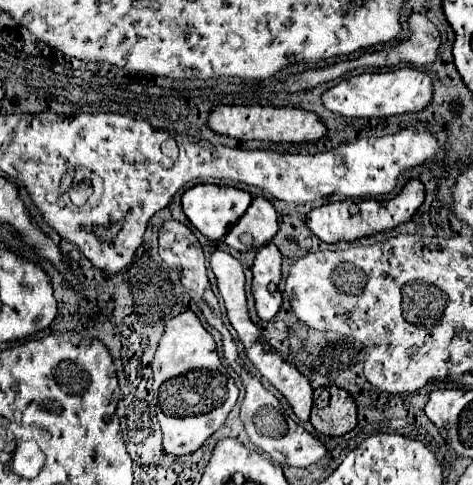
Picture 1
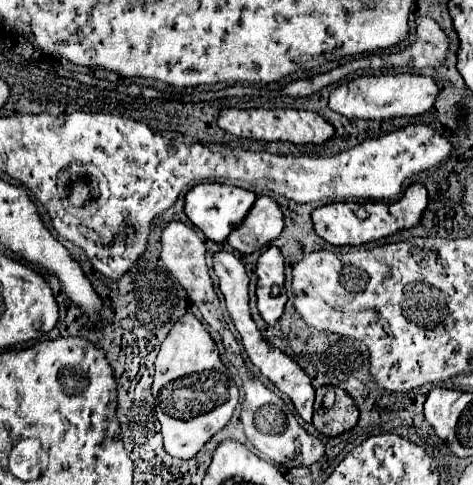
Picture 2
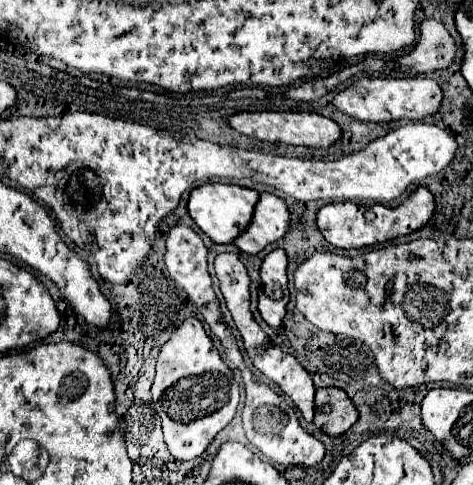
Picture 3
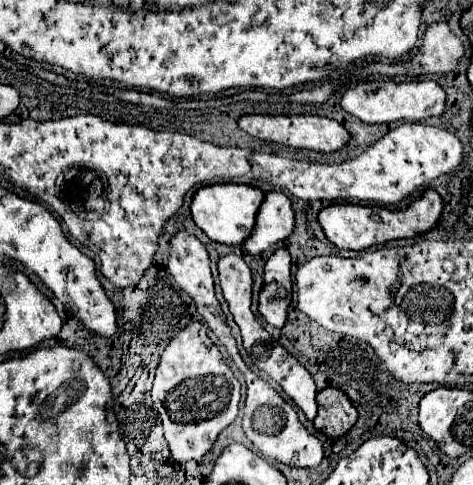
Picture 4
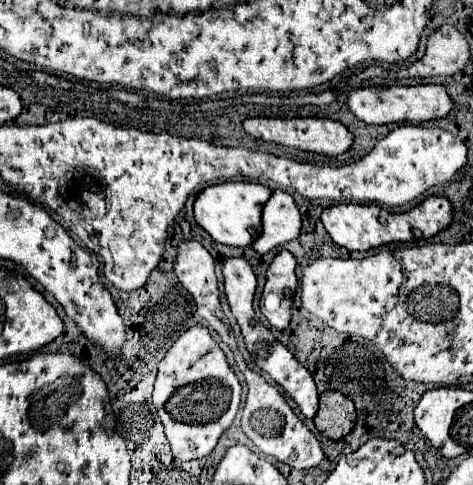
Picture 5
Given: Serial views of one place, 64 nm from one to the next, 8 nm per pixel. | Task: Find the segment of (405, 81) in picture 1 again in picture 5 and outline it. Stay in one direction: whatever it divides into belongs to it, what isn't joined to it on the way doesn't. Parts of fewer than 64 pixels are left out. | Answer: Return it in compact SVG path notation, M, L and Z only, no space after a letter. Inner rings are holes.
M416 84L416 86L376 86L356 88L348 94L350 112L366 124L396 124L410 122L418 124L424 120L444 118L452 110L452 100L440 84Z

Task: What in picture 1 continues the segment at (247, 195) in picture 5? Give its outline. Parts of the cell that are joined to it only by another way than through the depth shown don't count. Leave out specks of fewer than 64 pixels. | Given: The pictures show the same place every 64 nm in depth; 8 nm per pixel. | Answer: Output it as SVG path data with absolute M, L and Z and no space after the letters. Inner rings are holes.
M196 184L188 188L182 194L182 210L208 240L222 240L224 234L236 224L236 220L246 212L250 206L252 196L244 190L238 188L228 188L228 186L216 186L216 184Z

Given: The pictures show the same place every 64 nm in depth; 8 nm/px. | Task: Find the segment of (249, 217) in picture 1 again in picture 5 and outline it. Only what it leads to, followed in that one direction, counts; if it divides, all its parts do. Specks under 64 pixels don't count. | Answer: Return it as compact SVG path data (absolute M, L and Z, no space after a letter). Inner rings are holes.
M274 190L262 210L262 232L260 238L252 242L252 248L258 254L266 254L272 248L298 238L300 228L302 220L294 198L282 190Z

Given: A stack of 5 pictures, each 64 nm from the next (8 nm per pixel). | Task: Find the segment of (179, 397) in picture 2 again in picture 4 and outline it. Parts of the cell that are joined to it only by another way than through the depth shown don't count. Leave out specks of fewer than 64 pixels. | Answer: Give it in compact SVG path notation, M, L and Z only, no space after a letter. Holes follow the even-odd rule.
M190 322L180 330L164 348L152 386L154 410L164 424L170 454L178 462L200 460L238 414L240 382L206 332L206 326L200 322Z

